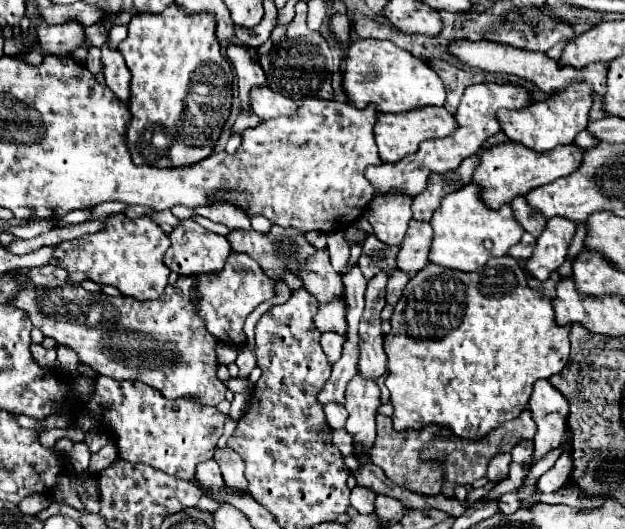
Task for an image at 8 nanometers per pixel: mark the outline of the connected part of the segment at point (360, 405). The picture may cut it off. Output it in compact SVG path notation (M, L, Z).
M356 374L348 382L344 408L350 416L346 422L346 430L354 436L356 454L366 454L374 444L374 416L380 404L380 388L374 378L364 378L362 374Z

